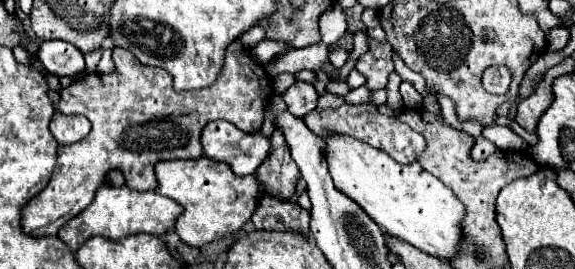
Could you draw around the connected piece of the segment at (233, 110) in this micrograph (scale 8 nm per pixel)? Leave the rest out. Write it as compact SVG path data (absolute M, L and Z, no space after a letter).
M235 39L225 53L225 65L223 73L219 75L219 81L207 89L195 89L195 91L175 91L171 75L165 69L139 65L135 57L119 47L113 47L113 61L117 65L117 73L113 75L89 75L85 81L71 83L69 87L61 89L59 101L53 103L55 111L63 115L85 115L93 129L91 133L81 139L81 143L73 145L61 145L57 151L57 165L53 169L53 175L47 183L47 187L35 195L27 205L21 209L21 229L27 235L33 237L47 237L57 235L57 231L75 215L79 215L93 199L95 189L105 181L105 175L109 169L121 169L125 175L125 181L135 191L155 191L157 179L155 179L155 163L157 161L171 161L171 159L199 159L203 157L203 149L199 143L201 131L209 121L225 119L239 127L241 131L255 133L259 131L263 123L263 109L267 107L271 95L273 95L273 79L267 75L265 67L261 63L255 63L249 51L241 45L239 39Z

